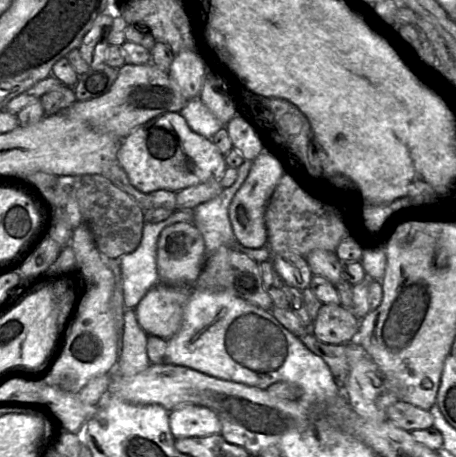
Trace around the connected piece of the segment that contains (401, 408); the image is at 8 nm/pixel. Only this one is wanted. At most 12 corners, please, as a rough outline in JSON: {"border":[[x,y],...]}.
{"border":[[395,399],[386,412],[408,431],[430,428],[430,410]]}

